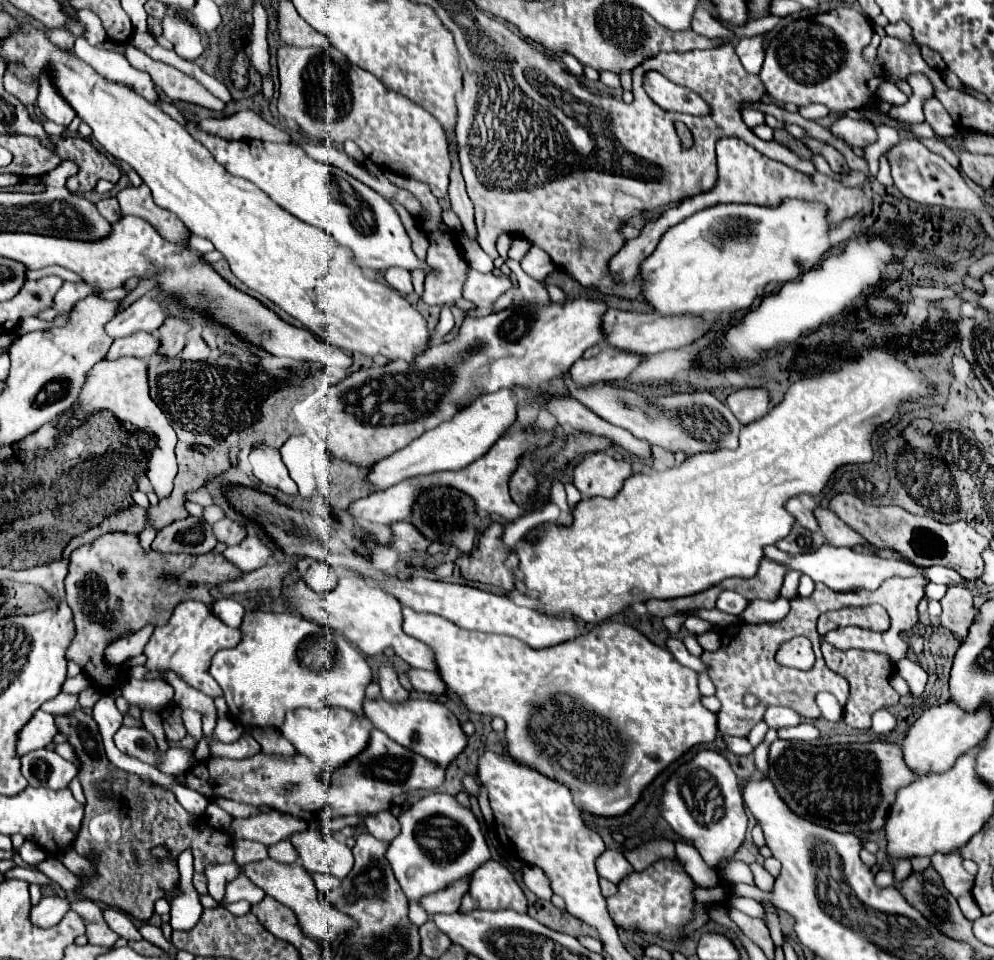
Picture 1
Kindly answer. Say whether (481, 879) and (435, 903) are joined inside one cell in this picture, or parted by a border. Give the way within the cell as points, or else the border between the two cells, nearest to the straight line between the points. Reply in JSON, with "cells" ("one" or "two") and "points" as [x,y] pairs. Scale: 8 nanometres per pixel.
{"cells":"two","points":[[458,911],[462,898],[466,895],[466,892],[468,891],[469,879]]}

